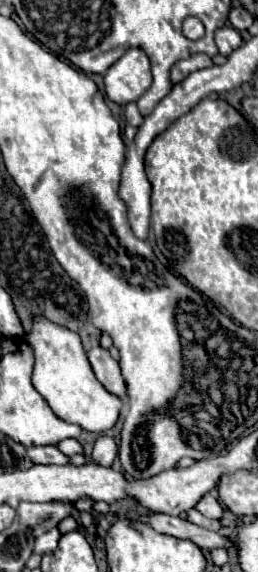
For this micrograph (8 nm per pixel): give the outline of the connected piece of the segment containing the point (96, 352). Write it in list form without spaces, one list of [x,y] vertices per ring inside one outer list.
[[[97,346],[97,348],[91,348],[87,352],[87,358],[91,362],[91,368],[97,376],[97,380],[115,396],[119,396],[121,400],[127,400],[127,386],[123,382],[123,376],[121,376],[121,370],[119,370],[119,362],[111,358],[109,350]]]

